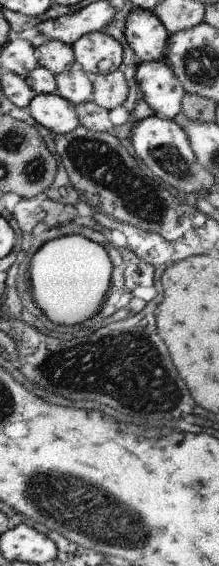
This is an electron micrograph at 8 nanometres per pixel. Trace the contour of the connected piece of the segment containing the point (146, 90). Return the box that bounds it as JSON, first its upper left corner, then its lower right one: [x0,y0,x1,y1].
[135,59,186,119]

